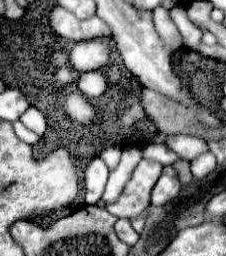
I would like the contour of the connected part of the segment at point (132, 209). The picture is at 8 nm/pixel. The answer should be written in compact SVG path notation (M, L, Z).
M142 159L136 165L136 169L134 169L130 181L126 183L124 191L120 193L120 197L114 203L106 203L106 211L110 211L116 217L128 217L128 219L142 215L150 205L150 191L154 187L154 183L158 181L160 173L162 173L160 163Z

